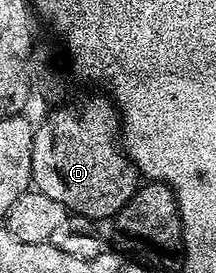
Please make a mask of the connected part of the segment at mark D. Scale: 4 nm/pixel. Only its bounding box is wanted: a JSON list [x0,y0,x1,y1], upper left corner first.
[31,94,141,221]

